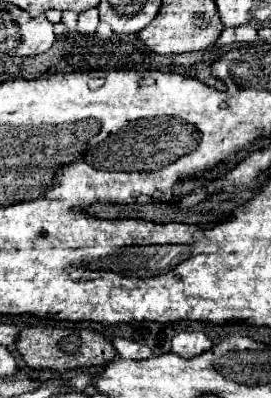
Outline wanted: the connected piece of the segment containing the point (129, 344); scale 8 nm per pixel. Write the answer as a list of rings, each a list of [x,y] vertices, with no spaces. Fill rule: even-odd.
[[[114,339],[114,347],[116,347],[118,355],[124,359],[150,359],[152,357],[150,347],[134,343],[130,339]]]

